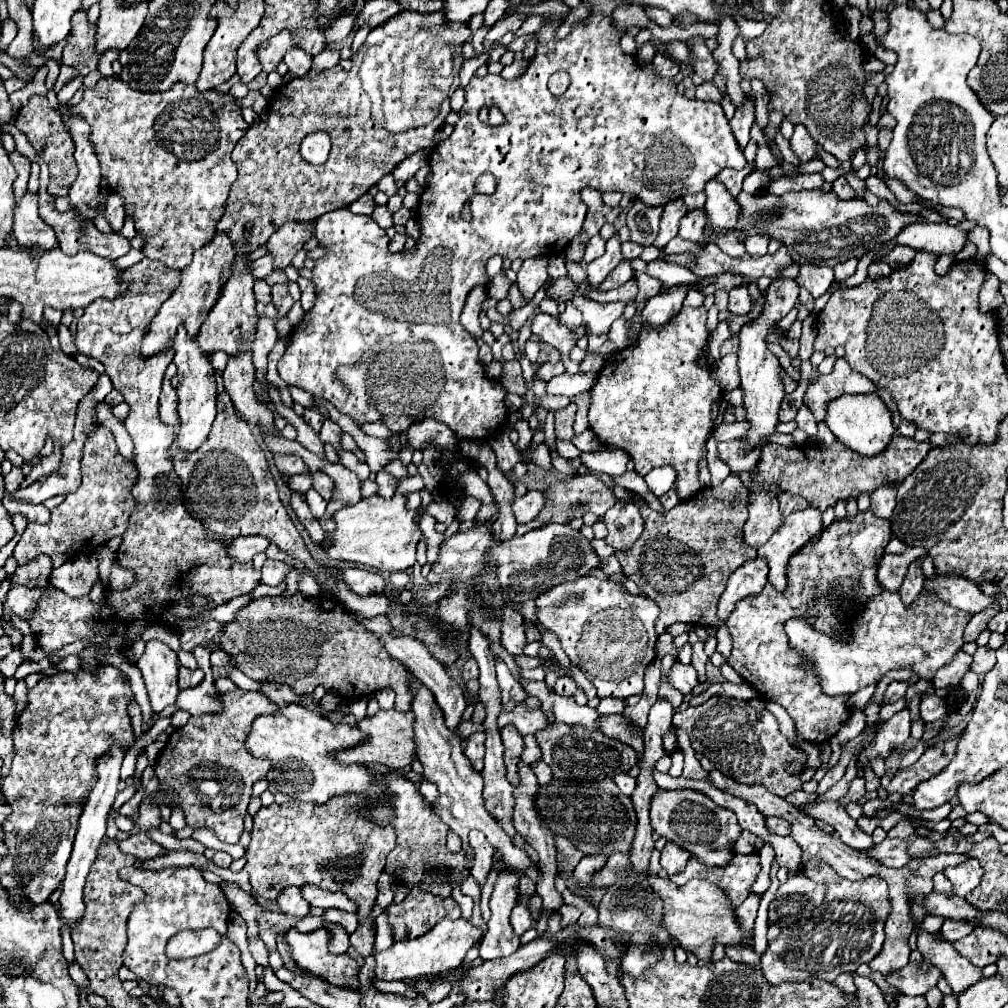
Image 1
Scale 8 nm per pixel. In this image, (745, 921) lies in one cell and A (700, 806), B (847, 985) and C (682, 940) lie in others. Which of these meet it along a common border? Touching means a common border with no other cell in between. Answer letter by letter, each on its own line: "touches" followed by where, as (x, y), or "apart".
A: apart
B: apart
C: touches (738, 923)

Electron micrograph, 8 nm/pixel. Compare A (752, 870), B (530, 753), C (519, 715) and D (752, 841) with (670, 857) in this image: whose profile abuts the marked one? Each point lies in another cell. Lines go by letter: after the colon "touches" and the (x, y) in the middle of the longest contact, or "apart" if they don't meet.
A: touches (683, 869)
B: apart
C: apart
D: apart

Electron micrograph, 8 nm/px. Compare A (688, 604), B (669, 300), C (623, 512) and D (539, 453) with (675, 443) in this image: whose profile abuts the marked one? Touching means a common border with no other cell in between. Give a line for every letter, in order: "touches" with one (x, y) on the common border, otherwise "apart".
A: touches (692, 496)
B: touches (665, 321)
C: apart
D: apart

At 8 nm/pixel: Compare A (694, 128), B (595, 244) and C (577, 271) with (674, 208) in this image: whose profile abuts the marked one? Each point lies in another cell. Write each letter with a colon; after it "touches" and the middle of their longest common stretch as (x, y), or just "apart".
A: touches (671, 201)
B: apart
C: apart

